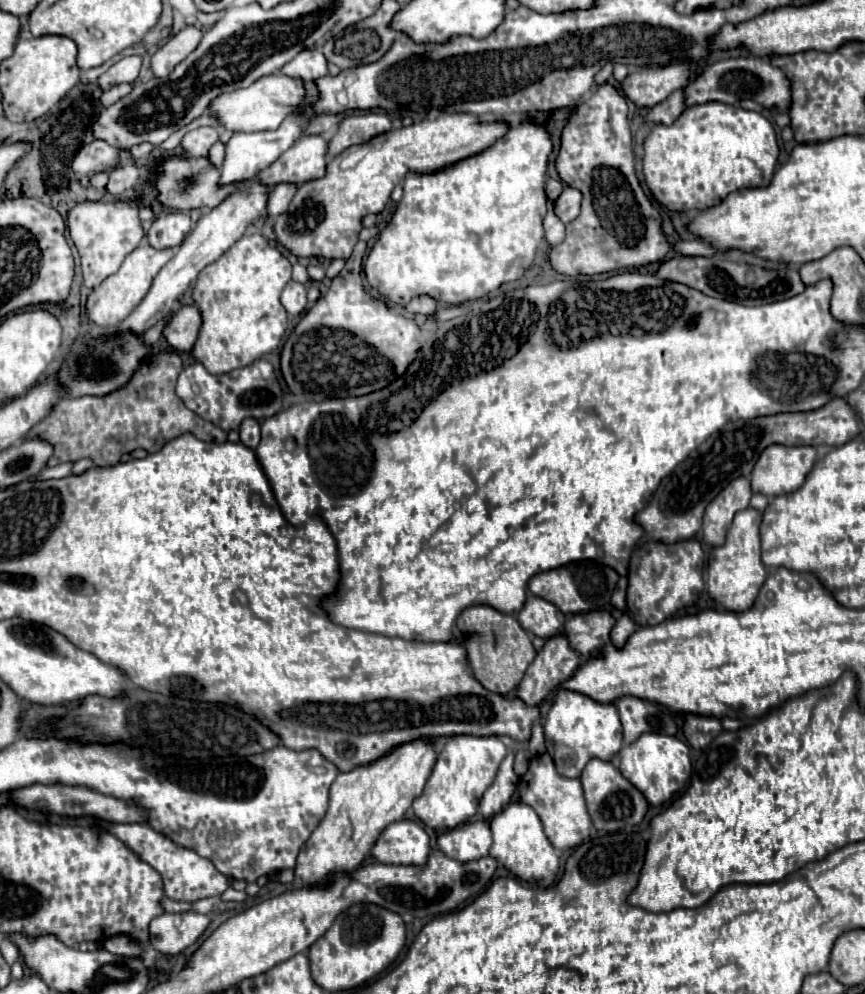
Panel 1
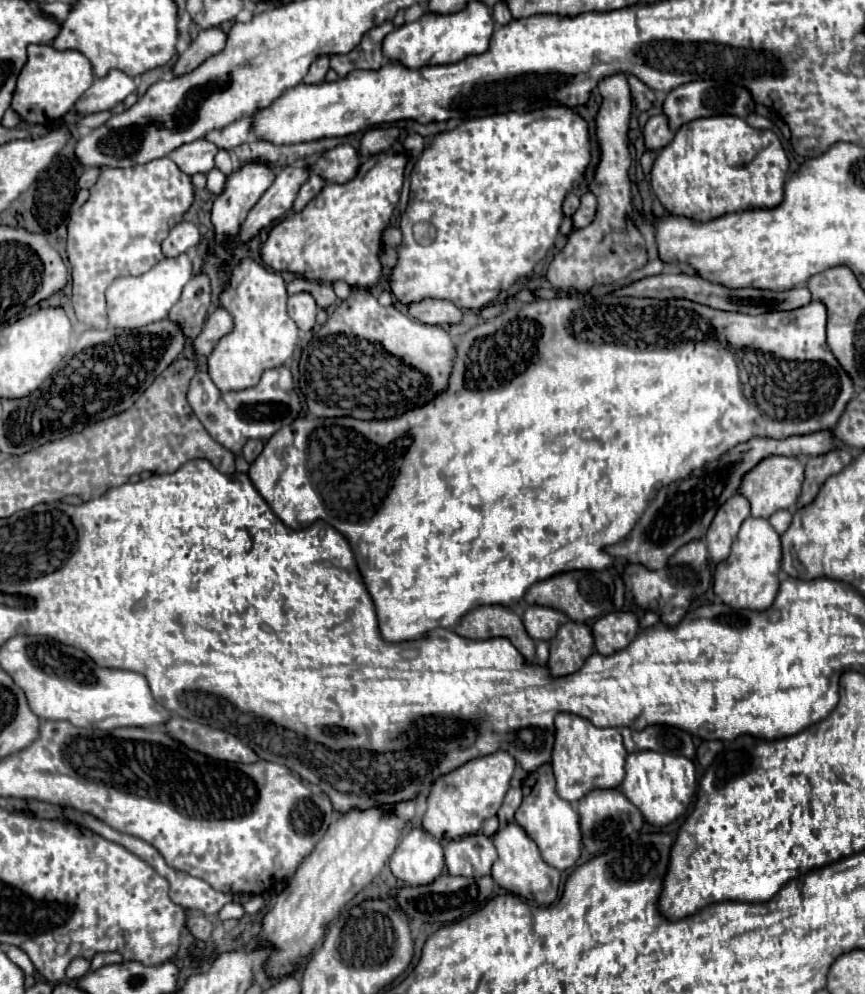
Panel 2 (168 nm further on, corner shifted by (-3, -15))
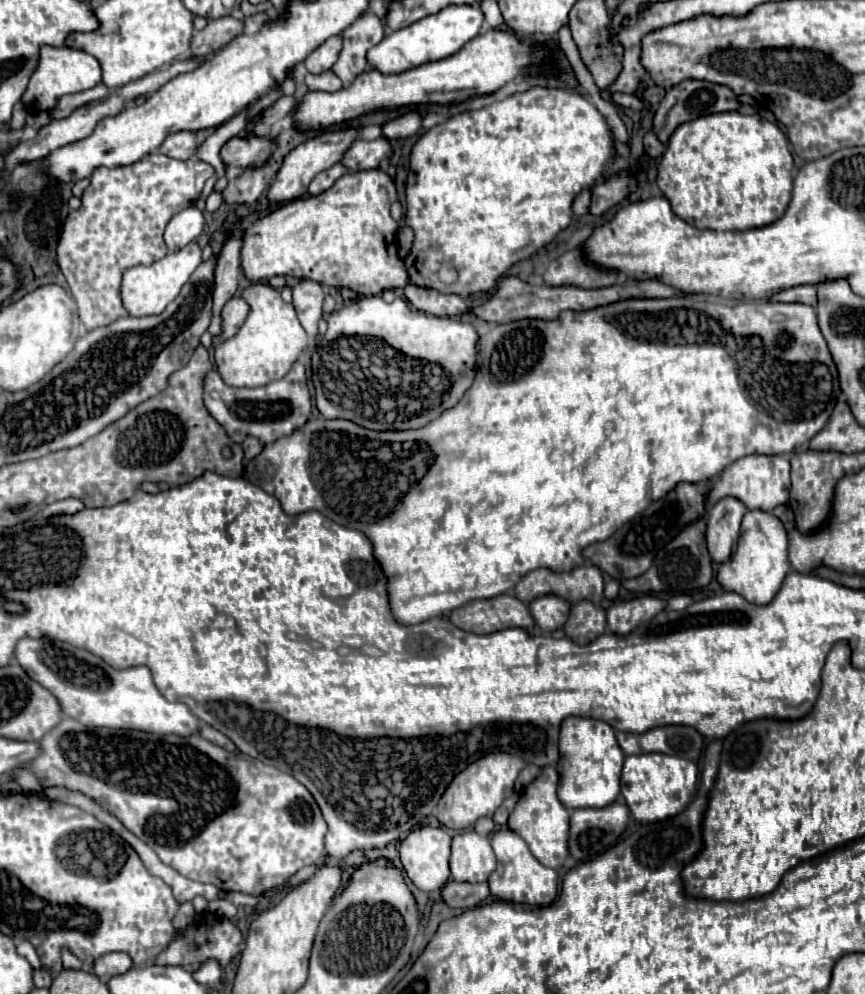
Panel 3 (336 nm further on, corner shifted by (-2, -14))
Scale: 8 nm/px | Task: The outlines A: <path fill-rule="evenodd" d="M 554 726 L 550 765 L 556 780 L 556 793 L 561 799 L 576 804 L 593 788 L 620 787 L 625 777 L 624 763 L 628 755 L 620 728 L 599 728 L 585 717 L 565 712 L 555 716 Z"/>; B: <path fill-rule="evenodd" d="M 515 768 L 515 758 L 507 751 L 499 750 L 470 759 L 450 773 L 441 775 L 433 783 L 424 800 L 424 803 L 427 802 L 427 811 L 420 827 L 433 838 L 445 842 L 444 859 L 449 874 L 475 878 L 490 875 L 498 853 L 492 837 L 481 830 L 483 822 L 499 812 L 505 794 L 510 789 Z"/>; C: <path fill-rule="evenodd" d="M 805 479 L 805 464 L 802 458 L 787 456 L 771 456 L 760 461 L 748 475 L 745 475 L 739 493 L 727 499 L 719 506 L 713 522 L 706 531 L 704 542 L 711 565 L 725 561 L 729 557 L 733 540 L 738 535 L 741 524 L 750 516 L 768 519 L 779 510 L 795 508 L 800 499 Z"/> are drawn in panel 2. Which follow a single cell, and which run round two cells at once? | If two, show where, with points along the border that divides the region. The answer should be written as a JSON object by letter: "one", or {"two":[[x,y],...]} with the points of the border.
{"A":"one","B":{"two":[[480,831],[462,836],[444,841]]},"C":{"two":[[739,492],[748,500],[751,515]]}}

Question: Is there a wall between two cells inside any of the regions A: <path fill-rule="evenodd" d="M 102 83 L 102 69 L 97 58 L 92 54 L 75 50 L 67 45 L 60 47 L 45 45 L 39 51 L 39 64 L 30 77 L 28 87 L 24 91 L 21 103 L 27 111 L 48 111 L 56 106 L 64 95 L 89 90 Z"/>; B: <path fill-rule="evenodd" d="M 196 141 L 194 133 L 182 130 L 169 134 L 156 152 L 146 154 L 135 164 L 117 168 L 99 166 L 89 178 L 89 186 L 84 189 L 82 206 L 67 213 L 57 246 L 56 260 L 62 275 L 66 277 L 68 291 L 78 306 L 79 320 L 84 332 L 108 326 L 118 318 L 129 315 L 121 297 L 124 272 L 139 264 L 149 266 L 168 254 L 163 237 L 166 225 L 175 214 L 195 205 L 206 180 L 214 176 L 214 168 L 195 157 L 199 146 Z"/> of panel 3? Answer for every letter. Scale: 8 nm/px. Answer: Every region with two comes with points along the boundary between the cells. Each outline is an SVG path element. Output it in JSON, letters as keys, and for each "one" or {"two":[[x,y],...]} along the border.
{"A":"one","B":{"two":[[156,151],[177,159],[194,157]]}}

